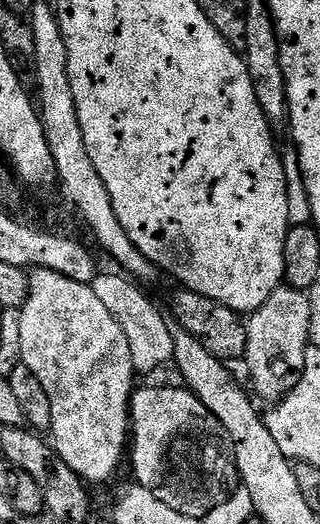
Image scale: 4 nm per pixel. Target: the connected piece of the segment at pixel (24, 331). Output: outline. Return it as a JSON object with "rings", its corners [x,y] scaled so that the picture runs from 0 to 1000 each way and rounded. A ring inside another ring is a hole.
{"rings":[[[109,513],[91,523],[88,550],[94,561],[75,576],[56,605],[56,666],[69,672],[63,689],[84,697],[91,708],[100,708],[113,721],[125,727],[138,746],[147,748],[150,763],[163,777],[159,811],[150,821],[153,840],[163,844],[172,861],[188,868],[188,876],[200,876],[200,884],[213,884],[213,891],[225,891],[225,899],[238,899],[238,906],[250,906],[259,918],[291,922],[291,918],[331,918],[369,895],[369,885],[384,885],[388,866],[400,857],[400,828],[406,823],[406,760],[419,756],[425,740],[425,706],[413,693],[413,662],[400,662],[400,639],[388,639],[388,624],[375,624],[375,616],[363,609],[363,601],[350,601],[350,594],[338,594],[338,586],[325,586],[325,578],[300,565],[291,544],[266,544],[263,540],[234,540],[231,534],[213,532],[200,525],[188,525],[175,517],[150,517],[147,513]]]}

